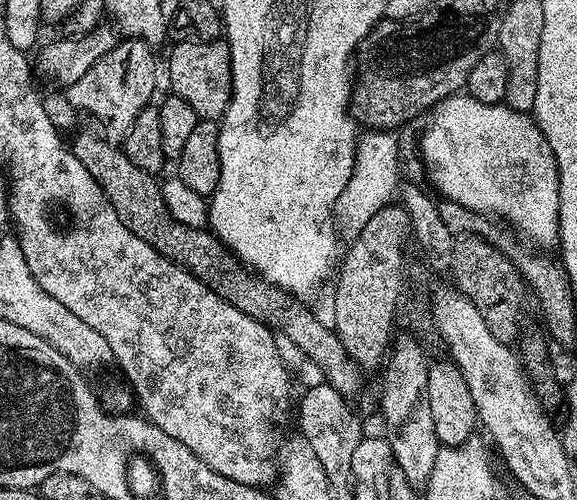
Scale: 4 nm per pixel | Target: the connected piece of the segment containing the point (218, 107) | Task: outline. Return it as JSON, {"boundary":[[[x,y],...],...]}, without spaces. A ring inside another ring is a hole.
{"boundary":[[[181,38],[178,41],[178,44],[169,52],[169,84],[173,87],[170,88],[172,95],[183,98],[183,102],[187,102],[191,110],[195,110],[198,120],[220,121],[229,105],[229,98],[233,94],[228,44],[221,40],[194,40],[192,38]]]}

